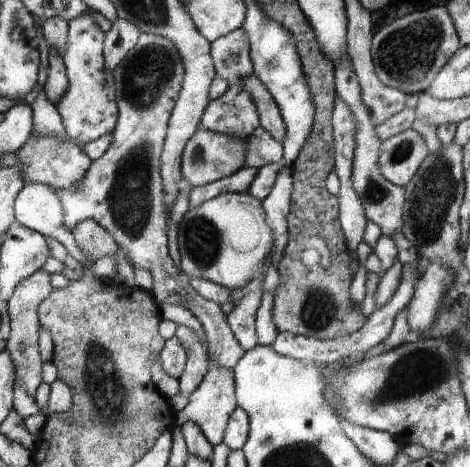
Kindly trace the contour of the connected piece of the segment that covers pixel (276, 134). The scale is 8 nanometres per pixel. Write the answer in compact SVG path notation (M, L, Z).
M253 75L240 79L240 82L248 89L256 104L261 127L273 137L273 140L282 145L286 128L279 107L272 101L267 89Z

